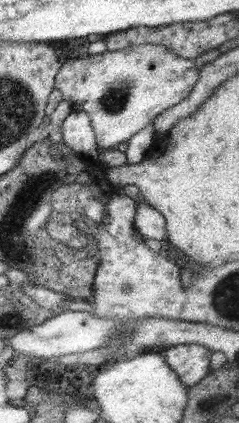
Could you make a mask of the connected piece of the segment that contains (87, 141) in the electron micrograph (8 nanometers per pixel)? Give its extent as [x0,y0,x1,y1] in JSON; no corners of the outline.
[61,111,100,161]

